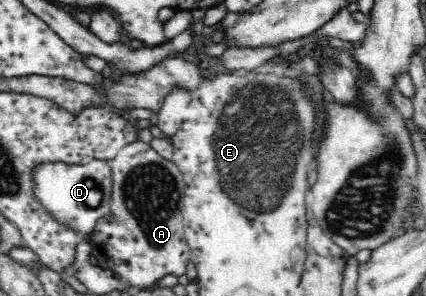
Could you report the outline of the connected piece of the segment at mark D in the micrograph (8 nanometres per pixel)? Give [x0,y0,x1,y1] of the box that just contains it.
[33,159,113,237]

